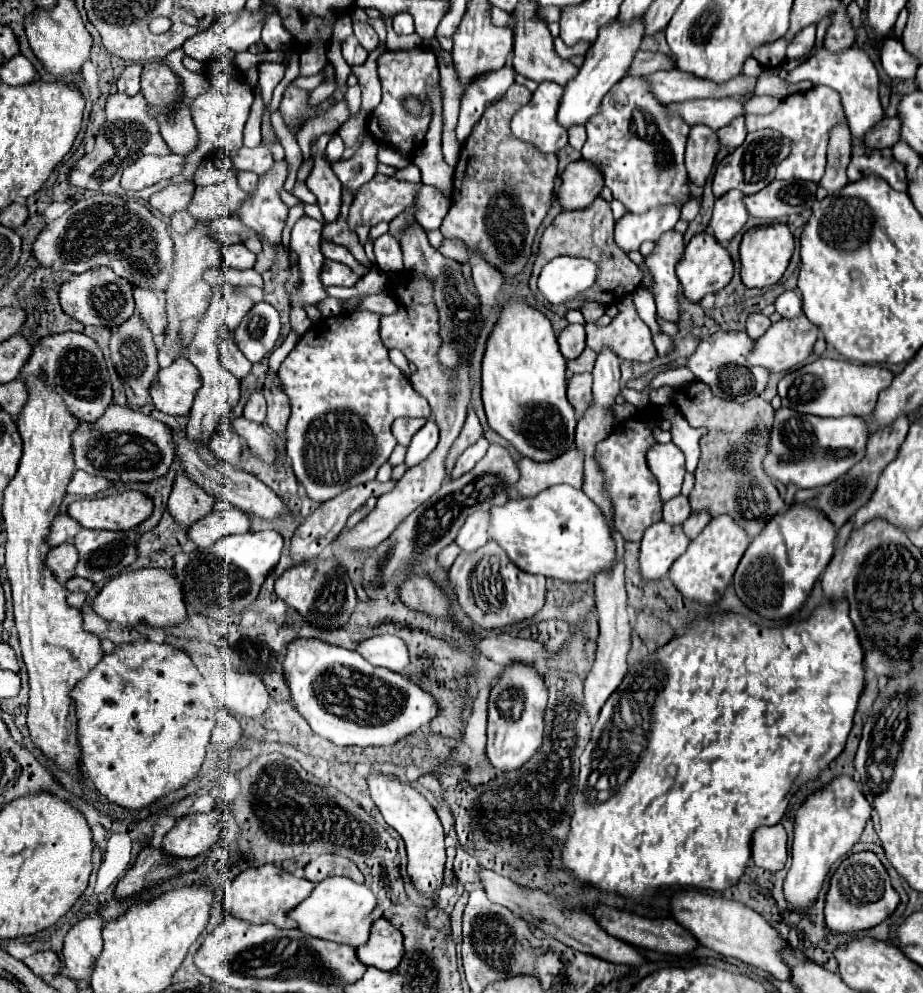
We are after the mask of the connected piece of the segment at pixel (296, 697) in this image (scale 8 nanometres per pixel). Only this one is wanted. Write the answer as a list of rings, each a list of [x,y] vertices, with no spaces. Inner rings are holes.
[[[390,634],[372,636],[362,640],[356,652],[318,638],[296,638],[288,644],[284,680],[290,688],[294,708],[310,728],[338,746],[388,746],[428,726],[438,714],[434,698],[398,674],[410,662],[406,644]]]

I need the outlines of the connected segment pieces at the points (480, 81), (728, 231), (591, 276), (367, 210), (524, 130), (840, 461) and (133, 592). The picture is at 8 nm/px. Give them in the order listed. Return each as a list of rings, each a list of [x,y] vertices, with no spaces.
[[[502,66],[498,70],[490,70],[474,78],[474,82],[464,86],[462,104],[460,104],[460,118],[458,118],[458,140],[464,142],[478,122],[478,118],[484,114],[484,110],[502,98],[506,90],[514,84],[516,70],[512,66]]]
[[[730,190],[716,200],[708,226],[718,242],[732,240],[748,220],[746,206],[742,206],[742,198],[744,196],[740,194],[740,190]]]
[[[560,256],[542,268],[538,288],[550,304],[564,304],[568,298],[590,288],[596,276],[598,266],[590,260]]]
[[[376,174],[354,196],[350,206],[348,224],[354,230],[356,224],[376,226],[378,222],[394,220],[404,208],[414,204],[418,184],[398,180],[394,176]]]
[[[540,82],[532,100],[512,118],[512,132],[524,142],[532,142],[542,152],[558,152],[568,144],[568,132],[558,124],[556,112],[564,88],[556,82]]]
[[[790,408],[776,410],[772,434],[770,434],[770,454],[764,460],[764,470],[770,478],[782,484],[794,482],[798,488],[822,488],[844,476],[854,464],[858,464],[866,454],[868,424],[858,416],[842,418],[820,418],[810,414],[800,414]]]
[[[162,568],[130,570],[112,578],[92,600],[92,610],[106,622],[120,626],[176,626],[188,618],[186,602],[182,600],[182,586],[178,586],[174,576]]]

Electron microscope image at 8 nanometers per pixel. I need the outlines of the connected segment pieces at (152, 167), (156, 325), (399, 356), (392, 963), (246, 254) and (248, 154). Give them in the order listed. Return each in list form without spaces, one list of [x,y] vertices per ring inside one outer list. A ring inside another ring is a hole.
[[[178,154],[140,156],[136,162],[132,162],[124,168],[122,188],[124,190],[142,190],[160,180],[180,174],[182,164],[184,164],[184,156],[178,156]]]
[[[134,290],[136,310],[134,314],[148,326],[154,336],[164,336],[168,318],[166,318],[166,298],[164,292],[150,292],[150,290]]]
[[[390,349],[388,354],[391,362],[396,365],[406,377],[409,378],[412,373],[409,368],[408,360],[404,354],[398,349]]]
[[[378,918],[370,928],[370,940],[356,950],[362,964],[378,970],[396,970],[404,954],[402,934],[388,920]]]
[[[232,244],[222,248],[222,258],[228,262],[228,266],[238,270],[252,268],[256,262],[256,254],[252,254],[244,244]]]
[[[258,146],[258,148],[240,148],[238,152],[232,154],[232,162],[236,170],[252,170],[256,174],[264,174],[274,162],[270,148],[268,146]]]

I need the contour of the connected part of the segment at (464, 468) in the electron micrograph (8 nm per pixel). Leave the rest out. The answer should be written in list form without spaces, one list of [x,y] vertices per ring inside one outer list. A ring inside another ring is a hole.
[[[482,438],[482,440],[476,442],[474,446],[466,448],[464,454],[456,460],[456,464],[454,464],[452,472],[450,472],[450,478],[456,480],[456,478],[460,478],[462,474],[466,474],[468,470],[472,470],[474,464],[476,464],[484,454],[486,454],[486,448],[488,448],[488,440],[486,440],[486,438]]]

